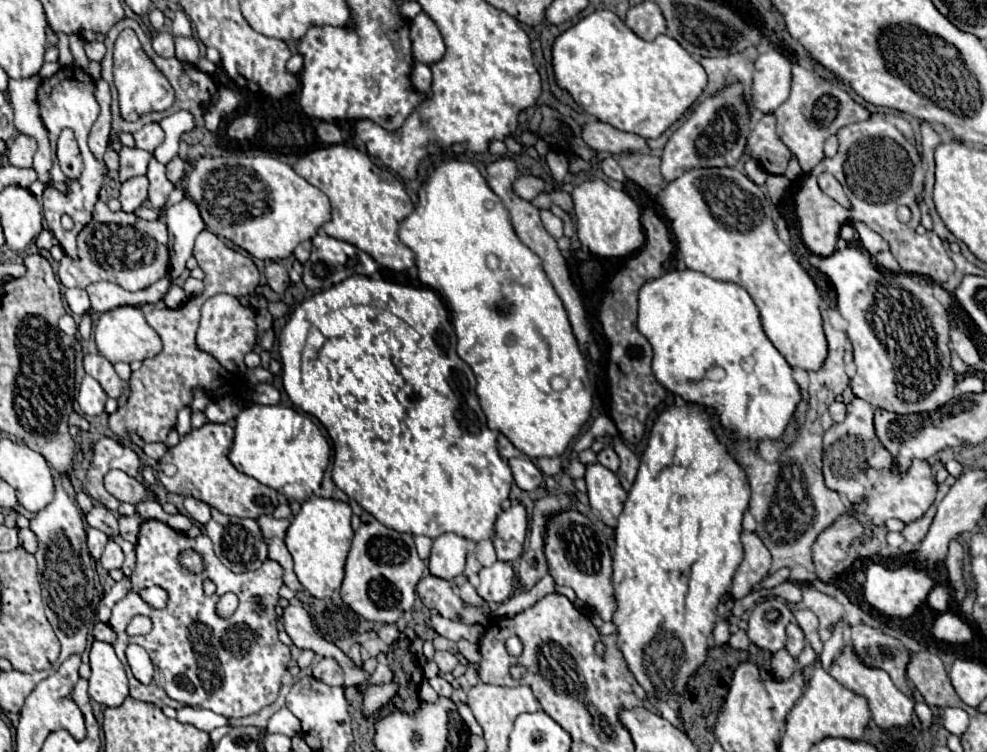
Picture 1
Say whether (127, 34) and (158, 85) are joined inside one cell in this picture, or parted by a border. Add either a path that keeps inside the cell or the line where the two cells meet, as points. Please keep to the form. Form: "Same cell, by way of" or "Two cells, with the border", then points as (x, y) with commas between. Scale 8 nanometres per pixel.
Same cell, by way of (138, 60)

